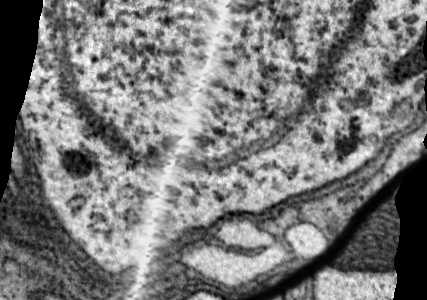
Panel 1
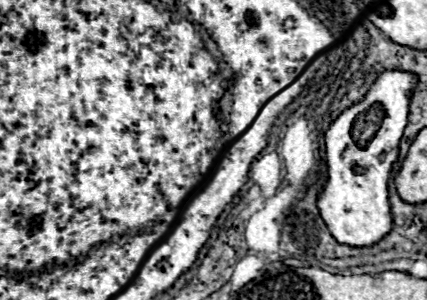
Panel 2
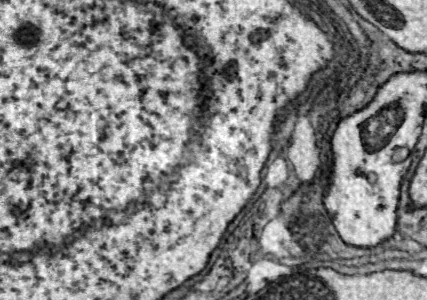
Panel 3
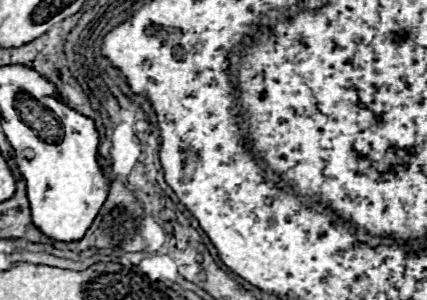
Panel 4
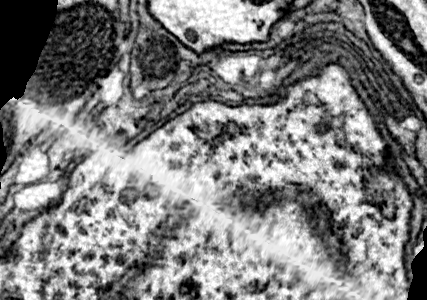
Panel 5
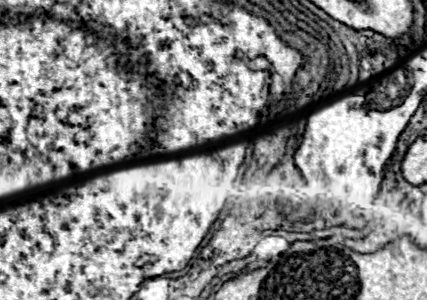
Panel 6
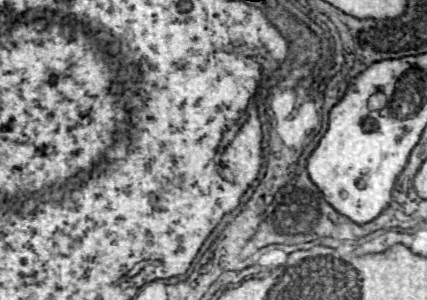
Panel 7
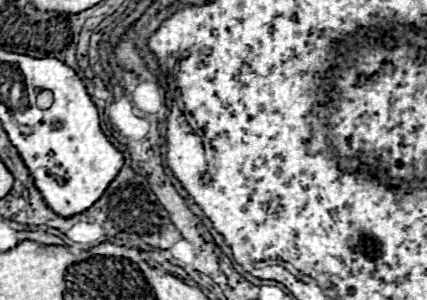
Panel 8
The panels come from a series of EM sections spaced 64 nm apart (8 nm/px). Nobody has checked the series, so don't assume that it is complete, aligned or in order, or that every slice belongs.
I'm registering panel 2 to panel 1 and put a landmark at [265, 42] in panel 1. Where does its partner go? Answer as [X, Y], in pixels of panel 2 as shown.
[101, 192]

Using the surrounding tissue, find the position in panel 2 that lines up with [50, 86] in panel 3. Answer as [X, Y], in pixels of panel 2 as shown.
[59, 93]

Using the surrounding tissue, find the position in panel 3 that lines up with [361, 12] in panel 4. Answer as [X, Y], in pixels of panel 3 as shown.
[65, 12]

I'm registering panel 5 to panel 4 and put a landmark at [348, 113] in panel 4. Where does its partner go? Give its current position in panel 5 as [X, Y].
[229, 285]

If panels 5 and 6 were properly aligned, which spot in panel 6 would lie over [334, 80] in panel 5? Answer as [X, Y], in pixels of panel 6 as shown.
[299, 57]

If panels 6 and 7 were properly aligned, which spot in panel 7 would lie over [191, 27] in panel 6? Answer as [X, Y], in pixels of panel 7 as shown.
[192, 17]

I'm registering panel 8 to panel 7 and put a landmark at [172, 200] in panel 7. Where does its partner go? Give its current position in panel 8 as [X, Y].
[254, 200]

